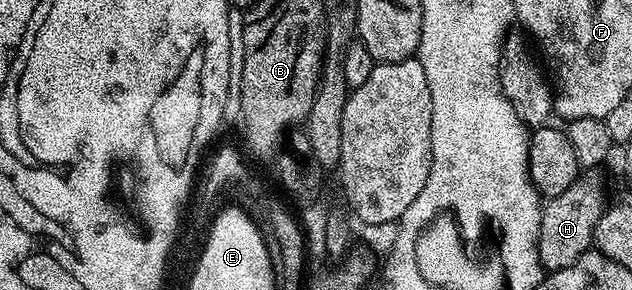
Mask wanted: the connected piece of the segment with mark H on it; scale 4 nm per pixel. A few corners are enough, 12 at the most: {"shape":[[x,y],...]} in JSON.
{"shape":[[580,175],[540,211],[539,264],[570,267],[593,248],[604,181]]}

